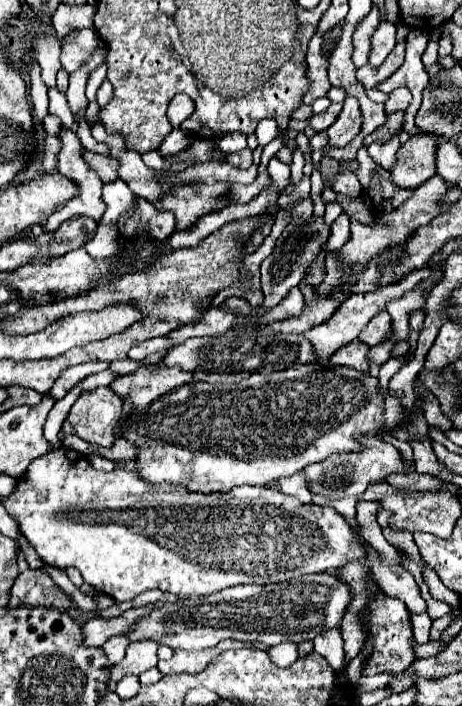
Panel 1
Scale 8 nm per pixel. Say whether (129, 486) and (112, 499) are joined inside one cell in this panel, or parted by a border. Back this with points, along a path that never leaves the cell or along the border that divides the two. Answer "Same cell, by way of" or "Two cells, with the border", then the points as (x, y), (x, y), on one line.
Same cell, by way of (119, 490)

